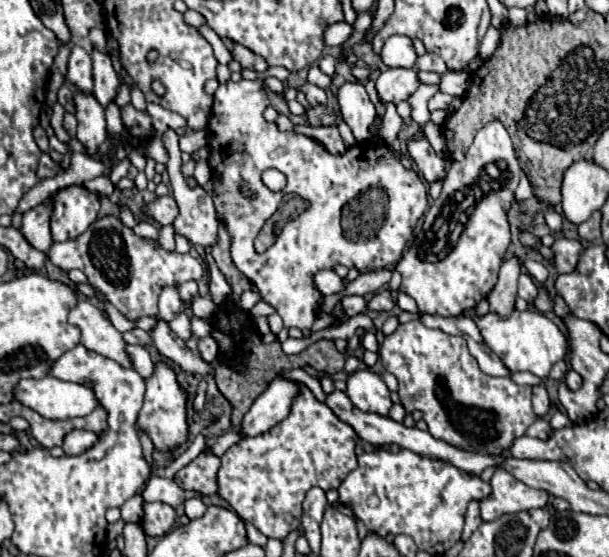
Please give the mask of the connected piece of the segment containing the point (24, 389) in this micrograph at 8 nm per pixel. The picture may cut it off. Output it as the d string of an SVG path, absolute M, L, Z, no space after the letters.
M54 376L22 380L16 386L16 400L48 420L88 416L98 406L98 398L92 388L76 382L64 382Z

